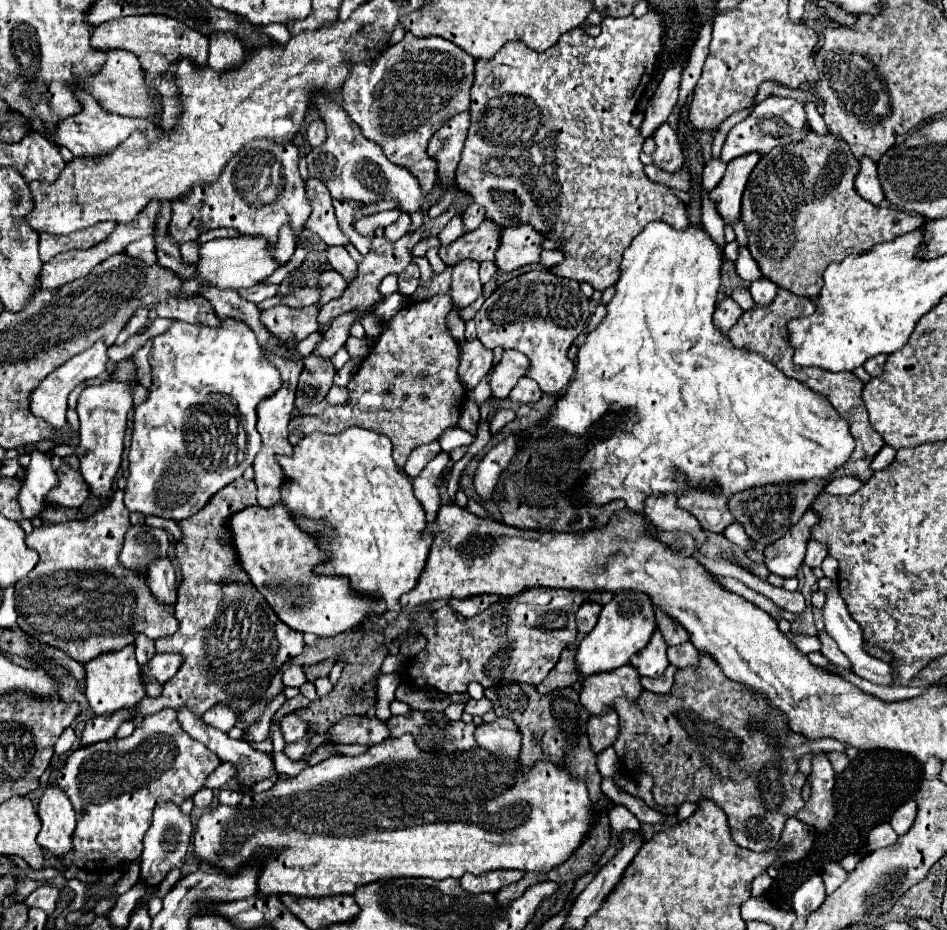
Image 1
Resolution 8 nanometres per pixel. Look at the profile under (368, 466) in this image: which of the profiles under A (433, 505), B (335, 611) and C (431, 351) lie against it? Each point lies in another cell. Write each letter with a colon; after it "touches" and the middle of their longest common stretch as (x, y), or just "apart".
A: touches (418, 501)
B: touches (335, 573)
C: touches (378, 433)

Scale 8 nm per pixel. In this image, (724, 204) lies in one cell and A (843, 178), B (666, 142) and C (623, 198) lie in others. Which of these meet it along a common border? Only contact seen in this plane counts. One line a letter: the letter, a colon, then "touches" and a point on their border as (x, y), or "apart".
A: touches (745, 186)
B: apart
C: apart

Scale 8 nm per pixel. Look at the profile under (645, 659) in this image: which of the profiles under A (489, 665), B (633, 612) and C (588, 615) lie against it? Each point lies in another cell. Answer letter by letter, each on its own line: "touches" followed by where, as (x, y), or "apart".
A: apart
B: touches (643, 647)
C: apart

